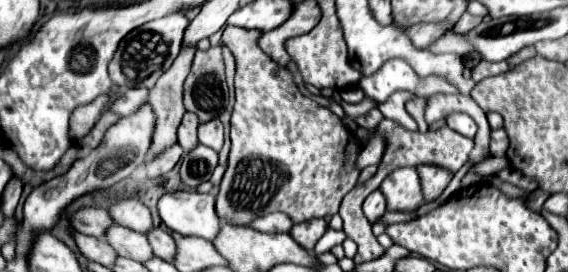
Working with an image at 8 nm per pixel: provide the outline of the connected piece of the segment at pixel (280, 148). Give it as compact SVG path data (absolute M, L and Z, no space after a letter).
M225 26L223 30L223 44L227 44L237 60L237 74L235 108L231 116L229 166L221 180L215 208L219 218L237 226L249 226L255 218L271 212L285 212L295 222L289 232L291 238L307 252L313 252L317 240L327 230L327 222L323 218L337 214L343 196L357 184L361 170L355 166L355 162L361 152L361 142L329 108L319 106L315 100L299 92L291 72L275 64L259 48L257 40L261 38L261 34L261 30L247 30L239 26Z

